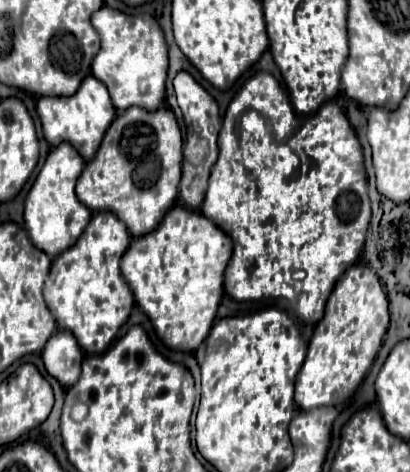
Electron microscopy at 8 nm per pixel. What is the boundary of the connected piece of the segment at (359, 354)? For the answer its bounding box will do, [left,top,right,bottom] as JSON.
[294,262,388,410]

